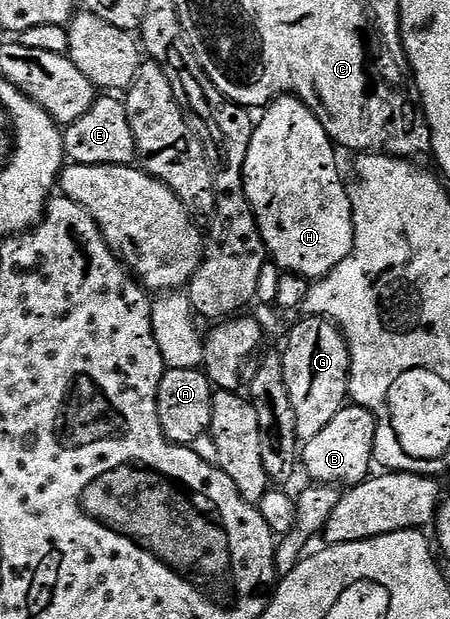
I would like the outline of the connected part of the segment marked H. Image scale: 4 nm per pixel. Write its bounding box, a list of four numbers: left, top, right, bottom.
[243,95,355,283]

